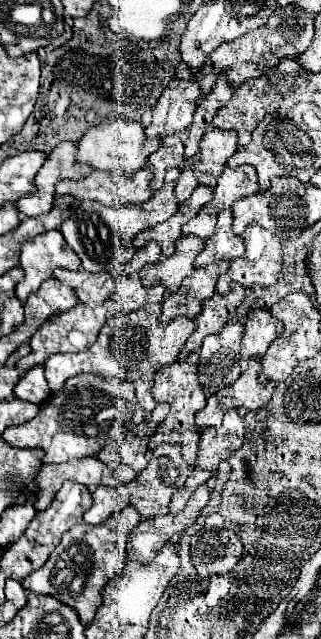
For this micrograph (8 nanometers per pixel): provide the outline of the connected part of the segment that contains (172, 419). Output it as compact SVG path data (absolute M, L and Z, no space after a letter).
M192 352L186 360L176 360L176 362L168 364L168 366L160 368L154 374L154 388L152 388L154 400L156 402L168 402L170 412L156 426L148 446L156 448L162 442L178 442L178 444L182 444L182 456L190 466L194 466L198 444L200 444L200 428L194 424L194 414L200 408L204 408L204 404L206 404L206 394L204 394L204 390L202 390L202 386L198 382L198 362L200 362L200 356L196 352Z

